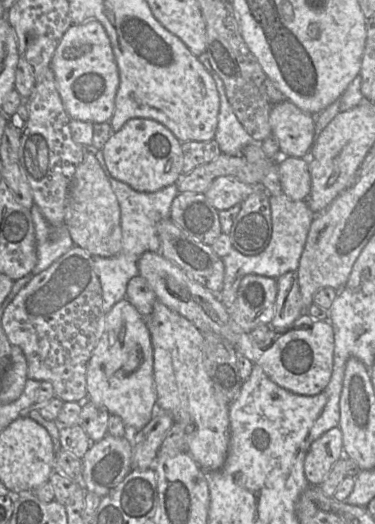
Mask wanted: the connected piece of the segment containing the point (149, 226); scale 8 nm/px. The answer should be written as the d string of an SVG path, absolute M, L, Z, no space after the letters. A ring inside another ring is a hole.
M108 176L120 207L122 249L114 257L93 256L94 270L99 277L103 295L103 311L106 314L117 302L126 298L127 284L139 275L138 260L145 252L159 252L160 241L157 225L170 216L170 207L179 194L176 184L156 192L138 192L128 184Z

